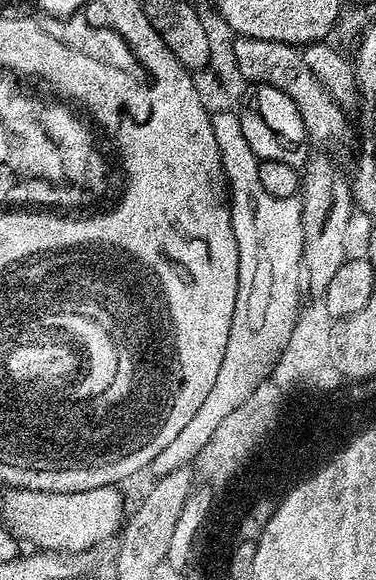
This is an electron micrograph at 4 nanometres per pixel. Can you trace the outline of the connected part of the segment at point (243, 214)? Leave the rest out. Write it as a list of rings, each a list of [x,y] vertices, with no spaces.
[[[234,111],[214,113],[211,125],[213,138],[217,138],[217,150],[221,150],[221,166],[227,175],[233,234],[237,238],[237,302],[233,306],[229,343],[225,346],[225,358],[221,362],[221,371],[217,373],[217,382],[213,382],[205,402],[201,402],[201,410],[197,410],[197,414],[193,414],[189,423],[178,432],[177,438],[153,458],[149,472],[155,478],[173,474],[173,470],[186,468],[196,461],[203,448],[216,439],[214,436],[224,427],[228,413],[252,399],[250,396],[262,386],[263,379],[272,375],[272,368],[289,341],[301,309],[299,284],[301,288],[303,235],[299,197],[273,198],[261,190],[261,182],[257,182],[259,160],[249,142],[245,142],[241,122]]]

